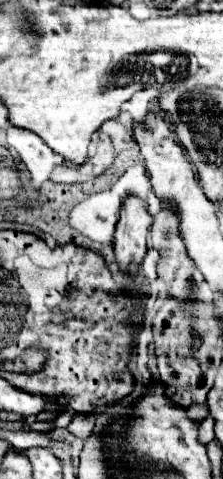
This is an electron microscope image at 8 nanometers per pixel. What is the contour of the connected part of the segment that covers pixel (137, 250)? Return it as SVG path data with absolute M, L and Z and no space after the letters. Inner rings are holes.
M128 197L122 205L120 221L116 225L114 253L118 267L130 277L136 277L138 267L146 255L150 225L152 217L148 213L148 207L140 199Z

